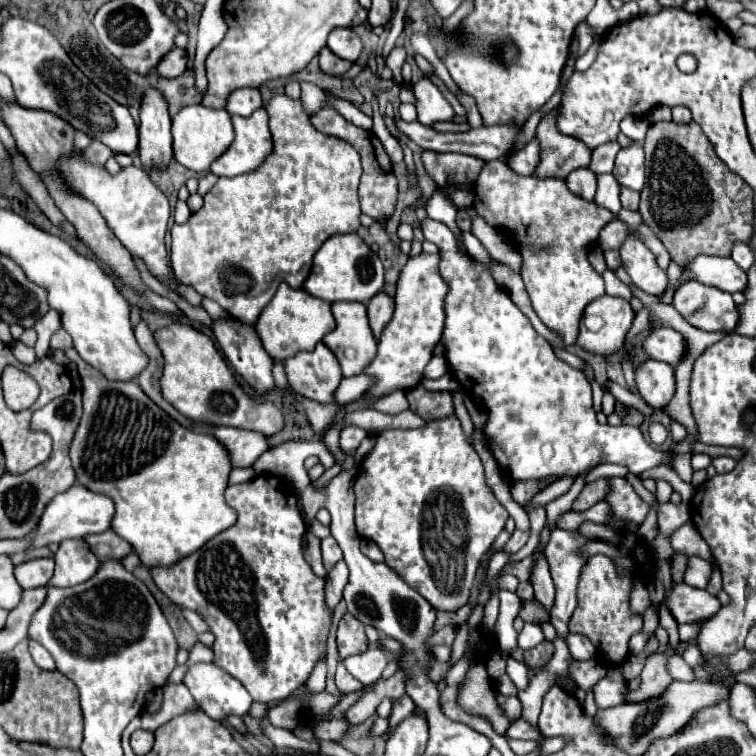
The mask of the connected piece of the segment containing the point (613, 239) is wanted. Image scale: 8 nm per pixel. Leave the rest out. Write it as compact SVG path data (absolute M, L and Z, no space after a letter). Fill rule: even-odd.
M612 220L608 226L602 228L598 244L602 250L618 250L624 238L626 238L626 226L620 220Z

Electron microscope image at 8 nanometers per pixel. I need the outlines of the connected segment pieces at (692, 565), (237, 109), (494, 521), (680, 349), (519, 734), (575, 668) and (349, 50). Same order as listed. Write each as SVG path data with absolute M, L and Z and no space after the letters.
M688 558L688 566L686 566L686 572L684 572L684 582L688 586L694 586L694 588L706 588L708 582L710 582L710 576L712 576L712 566L710 562L702 560L702 558Z
M238 88L226 100L228 114L250 116L258 108L262 108L262 98L260 98L258 88Z
M450 414L446 418L428 420L422 428L390 428L380 432L372 452L358 470L354 494L356 530L362 538L370 538L378 544L386 564L414 586L436 610L454 612L462 608L470 596L480 558L502 532L508 512L486 484L480 456L466 440L458 416Z
M654 328L642 342L642 350L654 358L676 366L684 356L684 340L672 328Z
M518 718L518 720L512 722L512 726L506 732L506 738L510 738L510 740L536 740L538 746L542 744L542 736L540 736L538 728L536 726L530 726L522 718Z
M572 660L570 664L570 676L582 690L592 688L598 682L598 678L602 678L602 674L606 674L606 668L600 666L596 660L586 660L586 662Z
M334 28L326 44L336 56L356 62L362 54L362 40L352 28Z

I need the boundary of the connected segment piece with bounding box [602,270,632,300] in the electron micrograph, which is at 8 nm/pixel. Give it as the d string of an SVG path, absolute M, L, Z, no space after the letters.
M606 270L602 276L604 276L604 280L606 280L606 294L608 294L608 296L618 296L618 298L632 300L632 292L630 292L630 288L628 288L624 282L620 282L620 280L616 278L614 272Z

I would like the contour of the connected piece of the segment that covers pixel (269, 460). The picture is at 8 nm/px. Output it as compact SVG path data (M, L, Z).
M312 440L312 442L284 442L280 446L268 448L252 464L252 468L254 468L254 472L258 476L268 472L268 474L274 474L274 476L288 478L292 482L292 486L300 492L304 488L304 477L306 486L311 483L308 472L304 467L304 458L314 456L314 454L320 458L320 464L324 468L332 468L334 466L334 458L326 450L324 442Z

